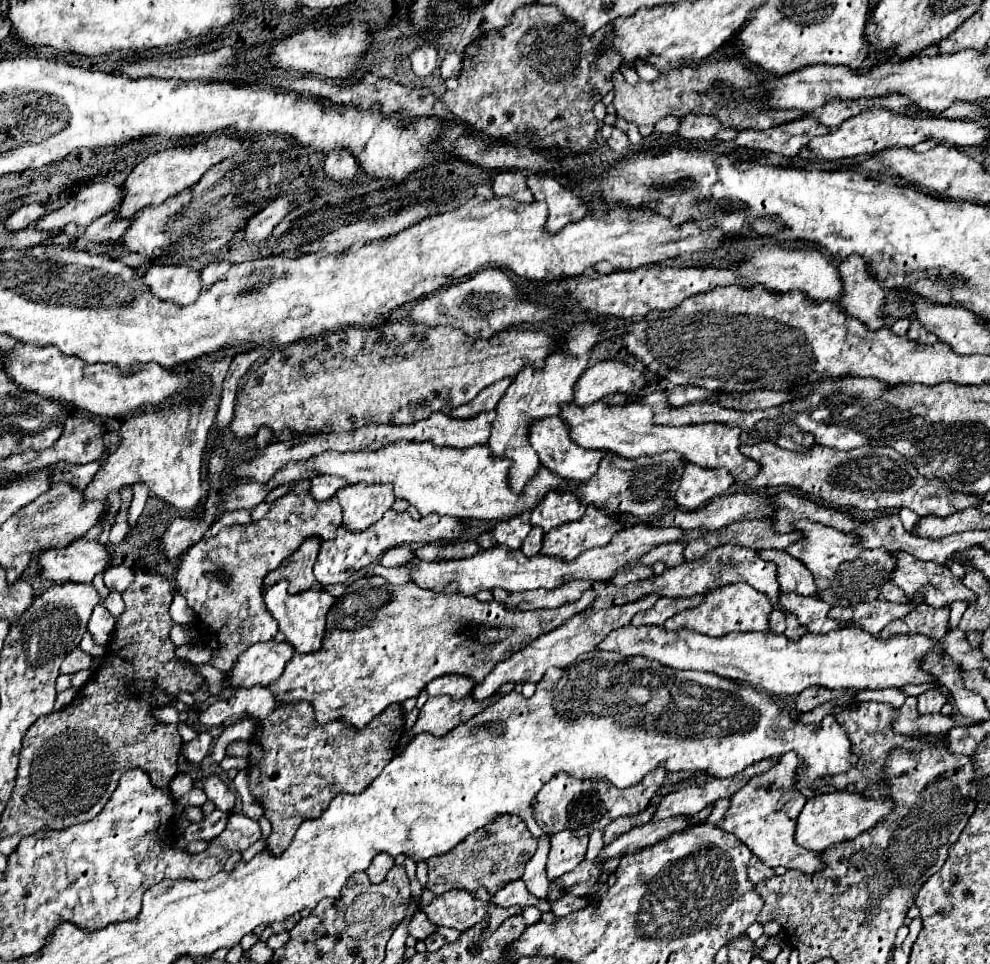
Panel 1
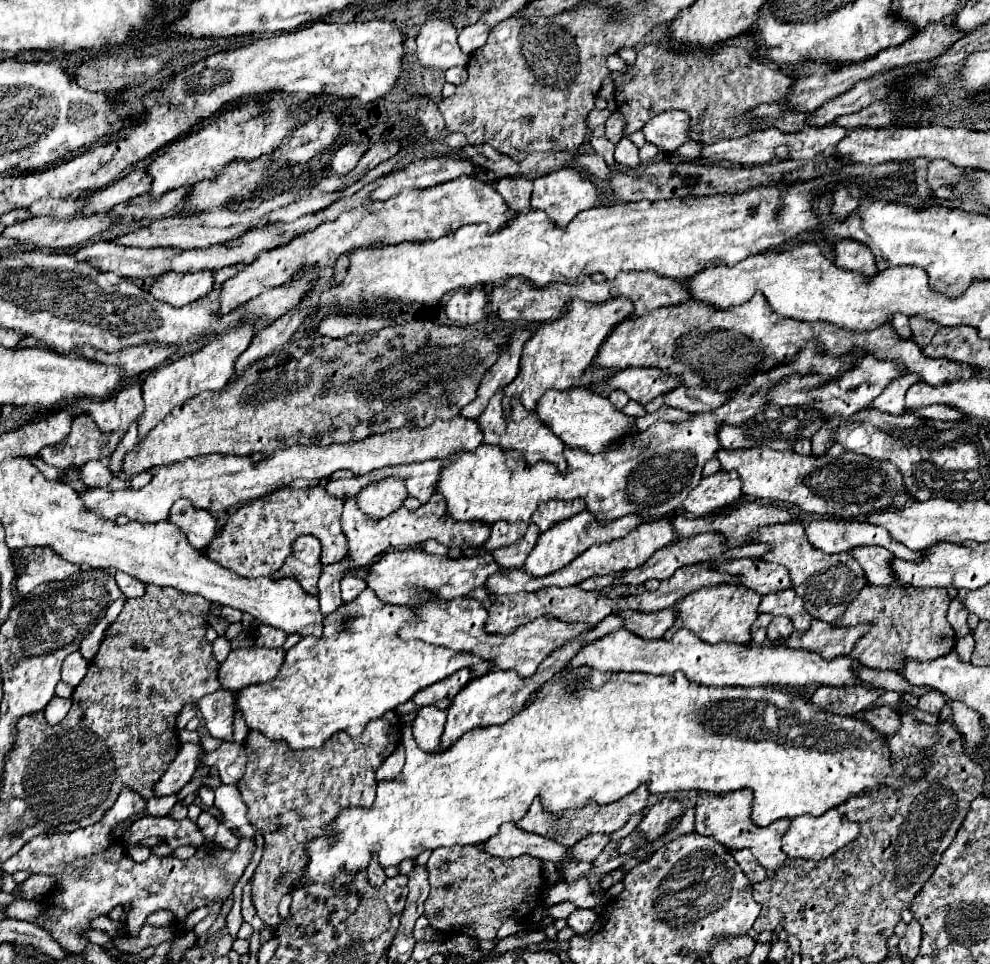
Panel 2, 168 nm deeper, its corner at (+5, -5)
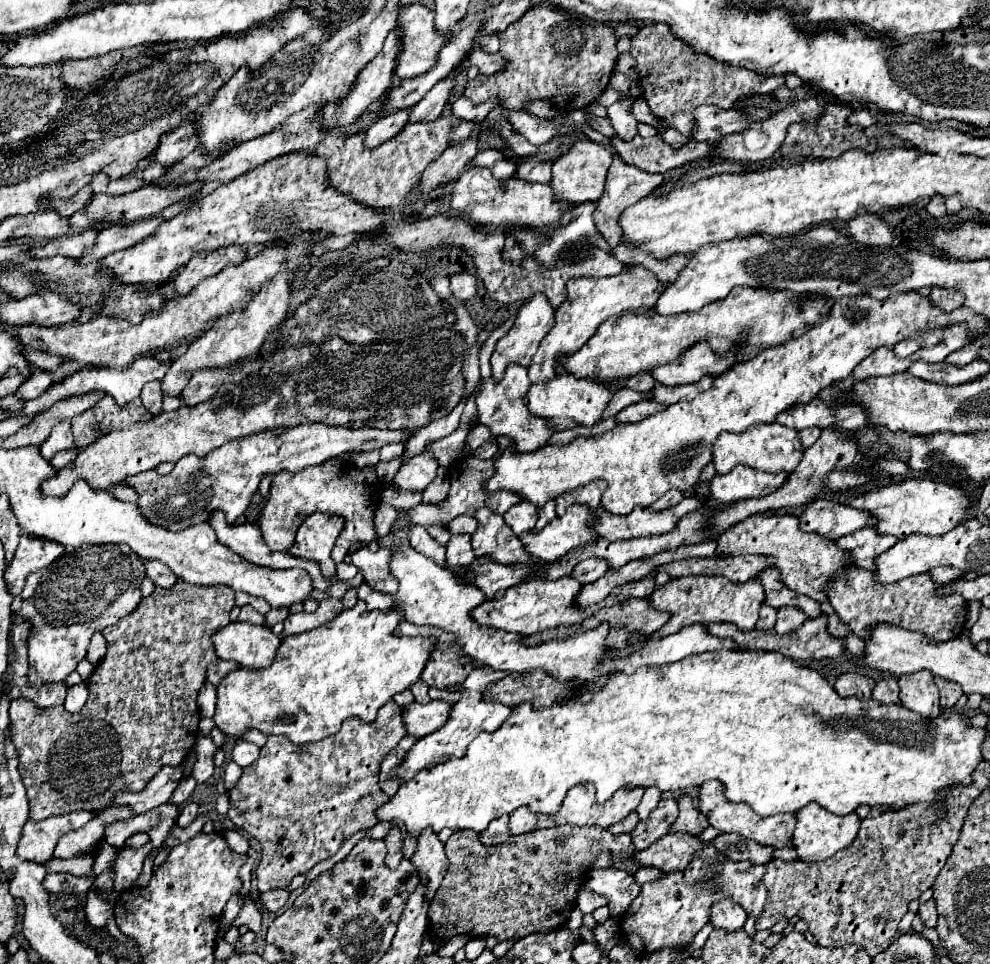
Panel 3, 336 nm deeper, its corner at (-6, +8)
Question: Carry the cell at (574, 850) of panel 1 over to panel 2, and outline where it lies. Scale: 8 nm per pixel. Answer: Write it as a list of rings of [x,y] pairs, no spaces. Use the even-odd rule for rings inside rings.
[[[605,834],[585,836],[585,840],[579,840],[573,846],[573,856],[577,856],[577,860],[589,860],[589,862],[593,862],[597,858],[597,854],[605,848],[607,842],[609,842],[609,836],[605,836]]]

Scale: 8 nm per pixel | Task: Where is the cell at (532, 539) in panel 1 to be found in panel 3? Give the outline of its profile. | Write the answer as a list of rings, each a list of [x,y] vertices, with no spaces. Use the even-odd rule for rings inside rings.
[[[548,499],[548,503],[544,503],[544,507],[538,507],[536,529],[544,529],[554,517],[556,517],[556,503],[552,499]]]

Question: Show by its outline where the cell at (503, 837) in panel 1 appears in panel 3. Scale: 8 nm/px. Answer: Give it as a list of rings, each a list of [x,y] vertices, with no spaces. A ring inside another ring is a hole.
[[[562,825],[552,829],[540,829],[512,837],[510,841],[494,847],[482,845],[478,833],[474,831],[454,831],[454,835],[446,841],[446,857],[450,861],[450,867],[438,893],[432,899],[432,907],[428,909],[430,937],[444,943],[450,941],[454,935],[494,935],[498,941],[516,941],[524,935],[554,931],[566,925],[570,911],[576,907],[576,897],[582,885],[588,881],[590,865],[602,851],[614,855],[614,869],[622,869],[630,875],[634,875],[640,869],[640,863],[634,861],[636,849],[632,847],[630,835],[612,835],[610,831],[600,827]]]

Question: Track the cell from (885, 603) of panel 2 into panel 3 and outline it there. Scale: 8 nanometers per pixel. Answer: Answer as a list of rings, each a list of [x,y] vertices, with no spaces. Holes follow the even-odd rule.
[[[850,567],[840,579],[834,579],[824,587],[828,591],[828,599],[838,613],[838,617],[864,641],[868,639],[868,625],[872,621],[892,623],[904,629],[914,629],[924,633],[934,641],[950,641],[958,637],[966,627],[966,601],[960,595],[936,595],[938,583],[934,583],[928,575],[914,575],[902,581],[880,585],[874,583],[872,571]]]

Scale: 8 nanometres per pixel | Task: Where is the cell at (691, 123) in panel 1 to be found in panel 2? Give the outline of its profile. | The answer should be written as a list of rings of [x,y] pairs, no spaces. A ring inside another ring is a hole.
[[[681,110],[661,112],[659,116],[651,118],[641,132],[645,134],[647,142],[655,144],[659,150],[673,152],[689,140],[689,116],[685,116]]]

